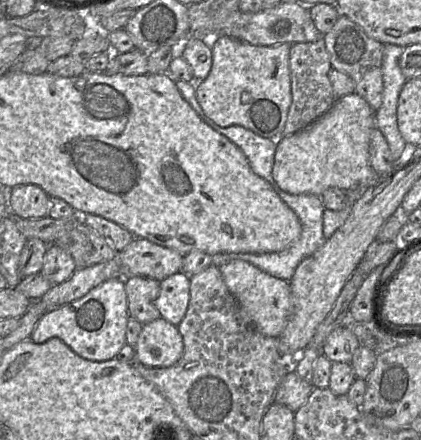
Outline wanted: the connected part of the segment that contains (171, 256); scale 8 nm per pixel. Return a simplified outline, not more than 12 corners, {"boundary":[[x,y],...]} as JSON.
{"boundary":[[134,238],[116,258],[123,279],[161,282],[182,272],[183,255]]}

